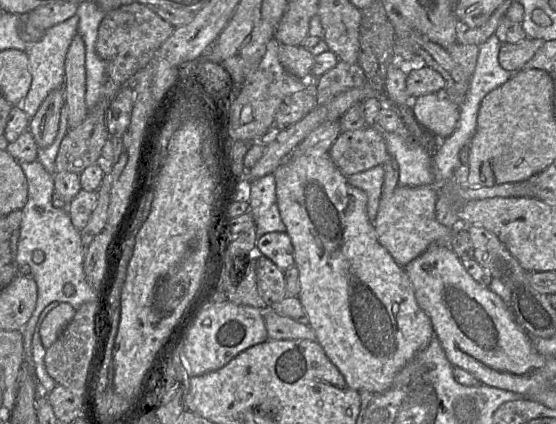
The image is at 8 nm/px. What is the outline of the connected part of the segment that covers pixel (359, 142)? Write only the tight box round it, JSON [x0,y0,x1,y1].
[329,126,389,177]

